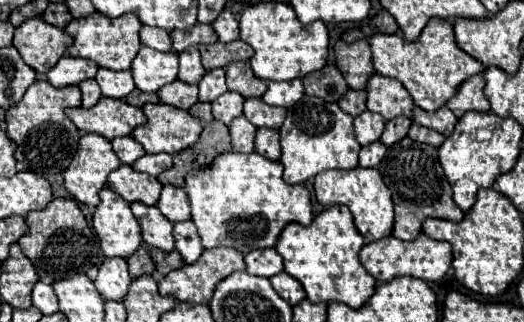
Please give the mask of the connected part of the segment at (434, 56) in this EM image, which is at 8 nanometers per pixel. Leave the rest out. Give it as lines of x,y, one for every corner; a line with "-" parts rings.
438,17
428,21
428,25
414,43
406,41
400,33
376,33
368,37
368,43
376,73
400,81
412,95
414,103
424,111
436,111
454,95
462,81
466,81
470,75
484,71
484,65
480,61
472,59
456,45
452,23

